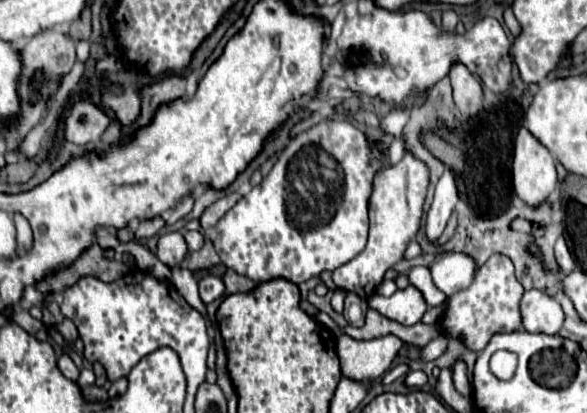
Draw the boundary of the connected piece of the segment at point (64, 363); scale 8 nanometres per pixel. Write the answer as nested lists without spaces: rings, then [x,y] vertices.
[[[62,353],[62,355],[58,357],[58,367],[60,367],[62,375],[64,375],[64,377],[68,377],[68,379],[72,379],[72,381],[76,381],[76,379],[78,379],[78,375],[80,375],[78,367],[74,365],[74,361],[72,361],[66,353]]]

